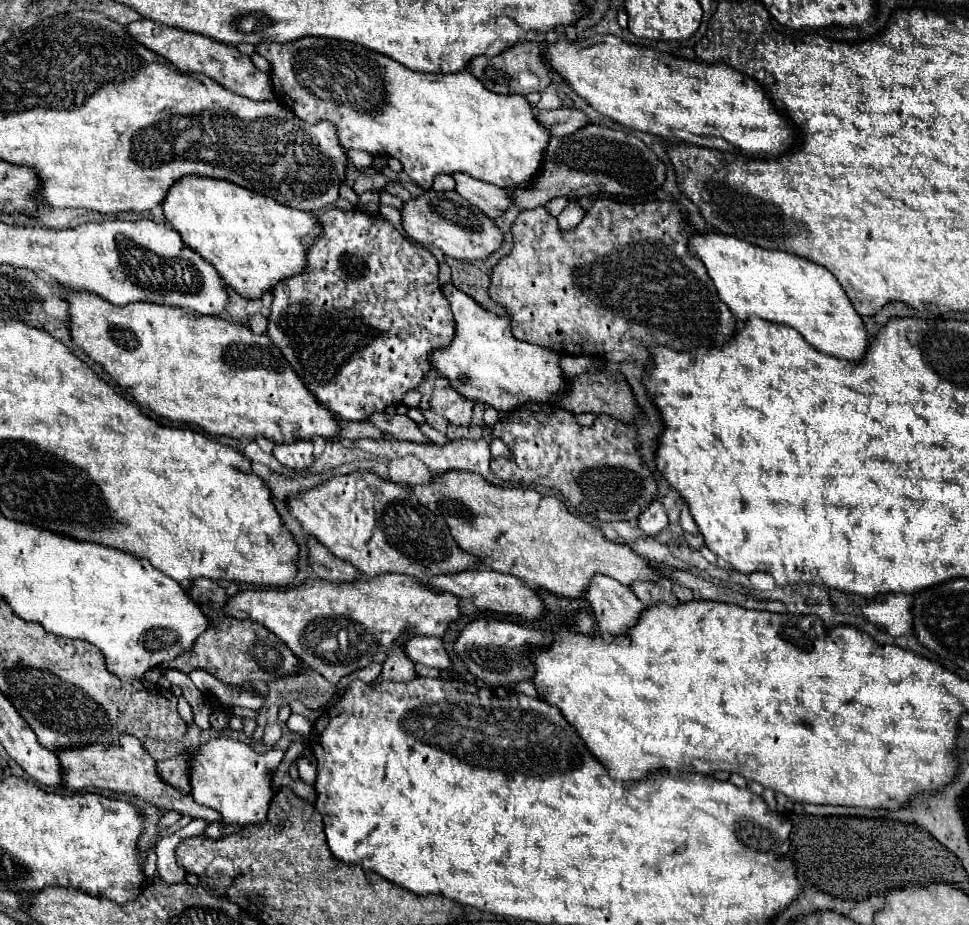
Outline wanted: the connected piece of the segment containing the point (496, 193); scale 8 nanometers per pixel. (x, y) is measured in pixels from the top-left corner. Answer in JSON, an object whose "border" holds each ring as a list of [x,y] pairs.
{"border":[[[454,173],[452,177],[456,181],[454,191],[458,191],[460,197],[464,197],[468,203],[478,207],[490,219],[502,215],[502,211],[506,211],[512,205],[508,203],[508,193],[496,185],[476,181],[464,173]]]}

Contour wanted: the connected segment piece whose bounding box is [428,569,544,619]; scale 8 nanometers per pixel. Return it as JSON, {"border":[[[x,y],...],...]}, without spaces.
{"border":[[[470,569],[470,571],[450,573],[450,575],[436,575],[436,577],[428,579],[428,585],[432,585],[438,591],[452,593],[458,599],[470,599],[478,609],[484,609],[484,611],[520,615],[520,617],[526,617],[526,619],[538,619],[544,613],[544,605],[542,605],[542,601],[536,595],[534,589],[526,587],[524,581],[520,581],[516,577],[504,575],[504,573],[498,573],[498,571]]]}

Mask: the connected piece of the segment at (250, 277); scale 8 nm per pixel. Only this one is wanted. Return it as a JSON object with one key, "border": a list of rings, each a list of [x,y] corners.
{"border":[[[200,175],[180,177],[168,189],[162,209],[166,223],[182,235],[184,243],[218,267],[226,285],[248,299],[258,299],[276,281],[300,273],[306,265],[304,249],[320,233],[316,219],[306,211],[284,207],[236,183]]]}

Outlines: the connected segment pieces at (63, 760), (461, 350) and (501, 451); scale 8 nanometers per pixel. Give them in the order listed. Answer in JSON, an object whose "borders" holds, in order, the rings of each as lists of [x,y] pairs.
{"borders":[[[[122,733],[120,743],[114,743],[114,745],[94,743],[90,747],[60,749],[54,753],[60,761],[62,787],[66,789],[108,789],[116,793],[134,795],[146,803],[156,805],[162,811],[178,811],[180,815],[198,817],[210,823],[220,821],[220,815],[216,815],[216,811],[212,811],[210,807],[200,807],[190,795],[180,795],[180,791],[176,791],[174,787],[160,783],[156,775],[156,761],[144,751],[142,743],[128,733]]],[[[446,283],[440,287],[442,295],[448,299],[454,315],[454,339],[446,347],[438,347],[430,355],[430,365],[434,371],[438,371],[442,377],[450,381],[450,387],[470,401],[488,403],[494,409],[506,413],[512,411],[512,407],[518,407],[526,401],[550,401],[554,395],[560,395],[566,389],[566,375],[558,367],[558,353],[548,351],[544,347],[518,341],[510,331],[508,317],[498,317],[494,313],[484,311],[474,299],[470,299],[466,293],[458,291],[452,283]]],[[[493,438],[491,440],[490,451],[492,458],[498,458],[500,456],[512,456],[509,447],[498,438]]]]}

